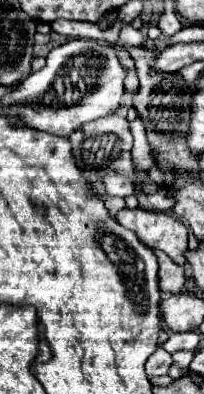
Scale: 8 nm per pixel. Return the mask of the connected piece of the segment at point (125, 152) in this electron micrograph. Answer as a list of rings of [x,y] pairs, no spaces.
[[[108,114],[104,118],[98,118],[94,122],[80,126],[80,130],[70,134],[68,138],[72,142],[72,154],[76,158],[76,164],[84,174],[98,174],[98,176],[122,174],[122,176],[136,180],[138,174],[130,160],[132,134],[130,134],[126,118],[120,118],[118,114]]]

